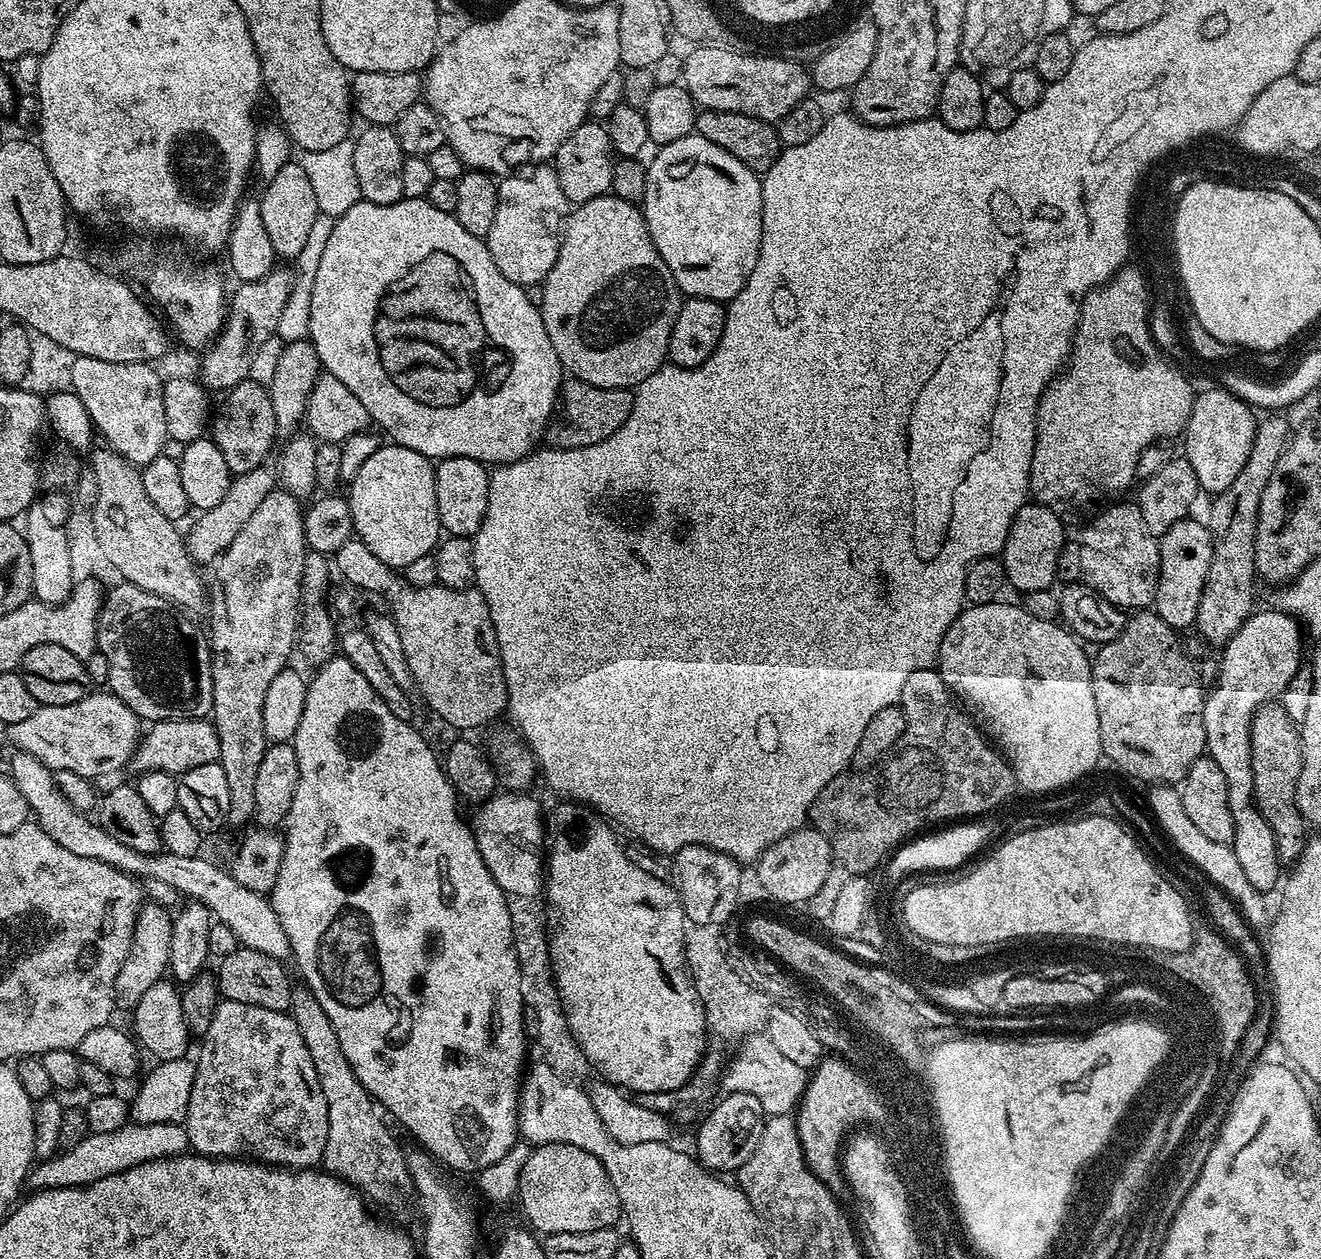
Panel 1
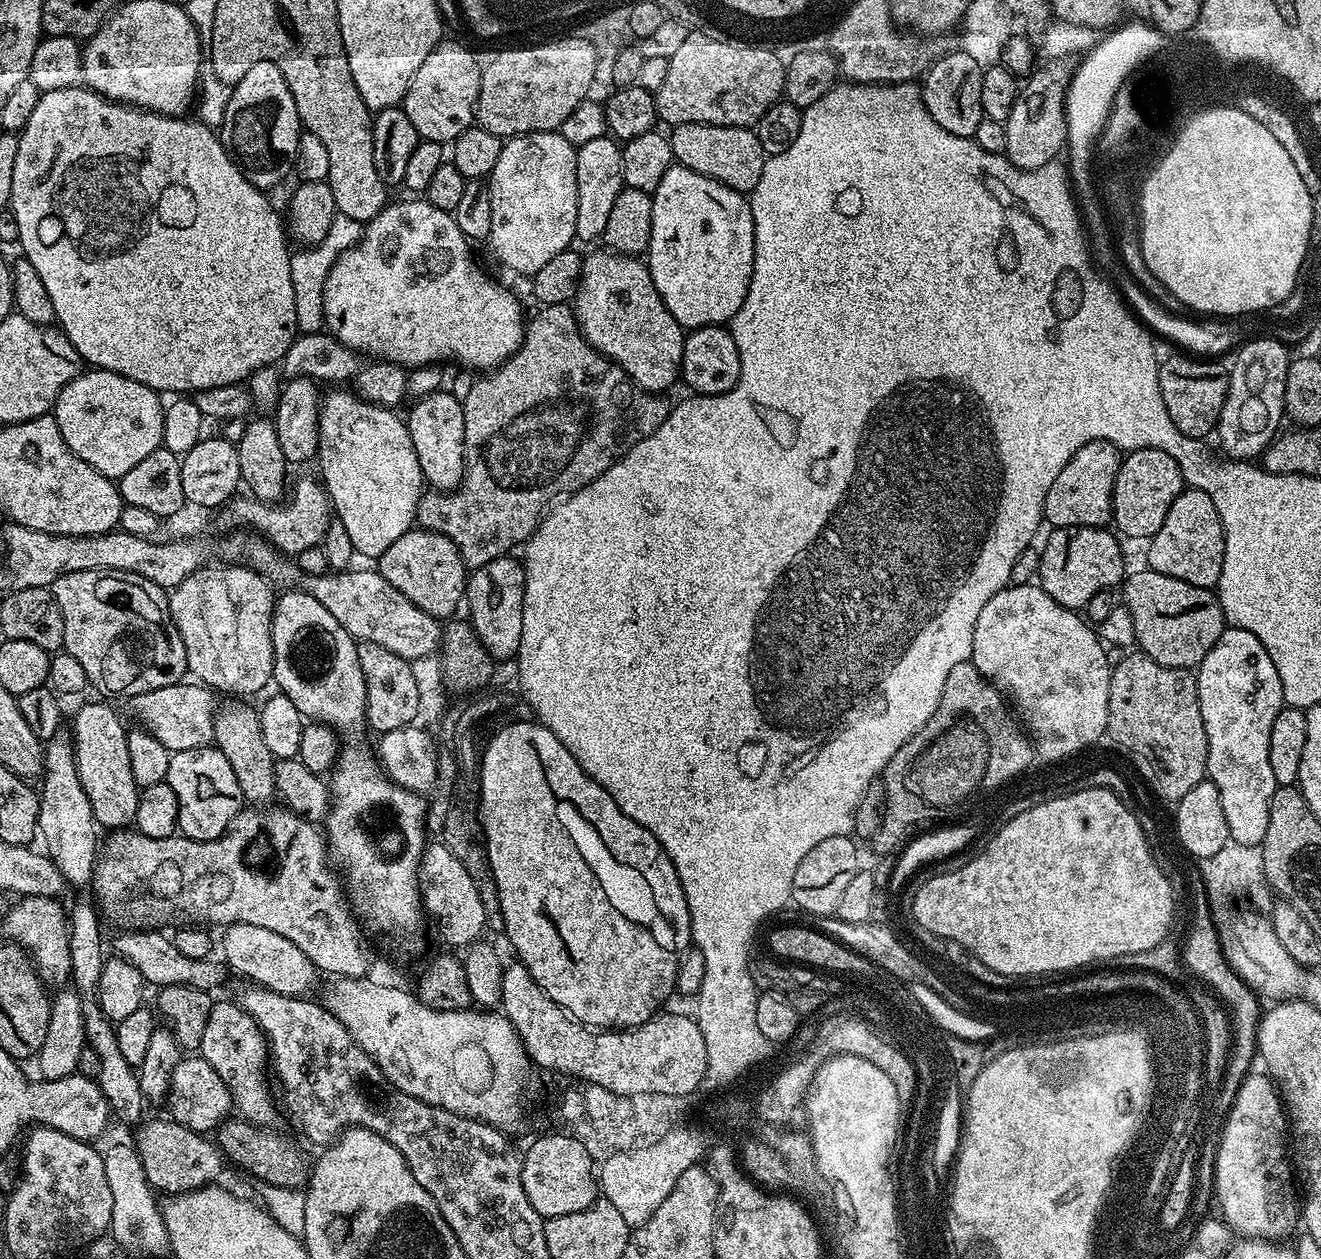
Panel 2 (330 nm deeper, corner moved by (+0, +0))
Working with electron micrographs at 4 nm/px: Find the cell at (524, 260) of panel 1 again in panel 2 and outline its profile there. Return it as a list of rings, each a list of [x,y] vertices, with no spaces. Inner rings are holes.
[[[559,131],[528,132],[525,136],[513,136],[503,141],[498,162],[488,184],[494,206],[494,219],[490,221],[488,240],[496,256],[512,272],[521,272],[531,277],[550,258],[562,254],[562,250],[573,247],[576,240],[578,218],[578,178],[576,177],[576,148],[566,142]]]

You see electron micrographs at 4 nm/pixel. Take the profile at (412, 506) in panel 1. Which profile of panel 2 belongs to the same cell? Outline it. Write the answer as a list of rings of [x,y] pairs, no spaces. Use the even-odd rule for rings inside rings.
[[[348,390],[348,392],[332,392],[329,396],[327,393],[320,405],[320,437],[318,438],[318,451],[316,452],[316,460],[318,465],[320,464],[318,476],[323,483],[324,491],[328,494],[328,502],[335,519],[340,520],[342,526],[346,526],[346,534],[350,534],[350,542],[354,546],[356,553],[361,557],[363,555],[372,556],[372,558],[380,557],[392,543],[398,538],[402,538],[402,534],[406,534],[414,527],[416,524],[416,507],[420,497],[426,491],[426,481],[422,470],[418,466],[418,454],[414,454],[414,442],[410,442],[408,425],[401,417],[399,420],[396,415],[397,413],[393,409],[366,402],[352,390]]]

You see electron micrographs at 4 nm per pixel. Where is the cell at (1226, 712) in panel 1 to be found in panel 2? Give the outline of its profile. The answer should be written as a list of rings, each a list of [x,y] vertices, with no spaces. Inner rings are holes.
[[[1231,626],[1225,627],[1218,642],[1210,646],[1210,654],[1202,658],[1194,675],[1202,722],[1206,726],[1207,779],[1218,786],[1231,842],[1255,849],[1266,838],[1266,826],[1270,826],[1270,798],[1274,798],[1274,790],[1278,787],[1274,770],[1270,770],[1270,730],[1274,727],[1274,718],[1278,718],[1280,709],[1285,707],[1282,678],[1278,678],[1278,670],[1274,670],[1274,662],[1270,662],[1266,646],[1262,646],[1250,630]]]

